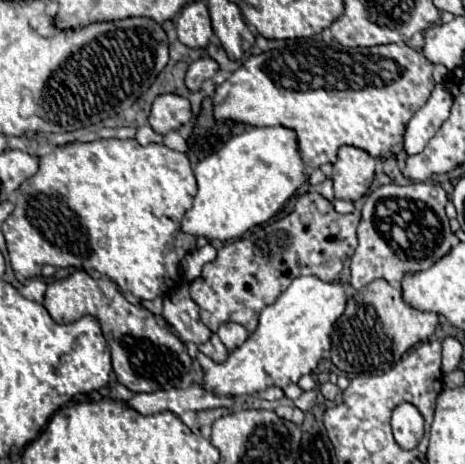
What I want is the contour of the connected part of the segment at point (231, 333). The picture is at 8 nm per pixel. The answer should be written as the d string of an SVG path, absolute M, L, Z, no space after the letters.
M225 323L225 325L219 327L217 335L219 335L219 339L223 341L223 345L225 345L229 351L233 351L235 347L241 347L241 345L247 341L247 335L249 335L249 333L247 333L245 327L241 327L241 325L237 325L237 323Z

